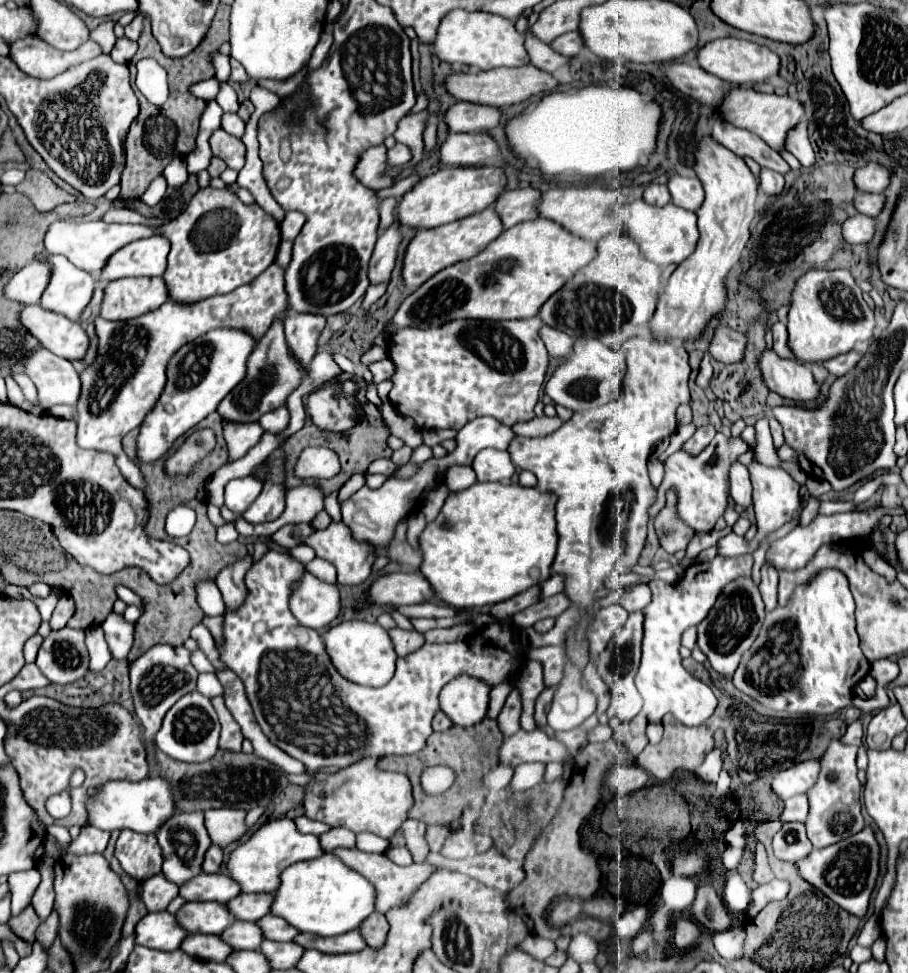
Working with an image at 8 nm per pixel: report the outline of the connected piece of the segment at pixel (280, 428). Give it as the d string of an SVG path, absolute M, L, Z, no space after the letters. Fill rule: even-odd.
M280 406L280 408L274 408L270 410L268 414L264 414L260 418L260 426L270 432L270 434L282 434L286 428L288 428L288 422L290 422L290 414L288 414L288 408L286 406Z

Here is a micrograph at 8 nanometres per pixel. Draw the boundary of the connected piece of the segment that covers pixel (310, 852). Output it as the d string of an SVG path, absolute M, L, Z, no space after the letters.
M280 818L280 820L266 822L248 840L238 844L230 852L224 866L228 870L228 876L240 884L242 892L274 892L274 888L278 886L278 876L282 868L288 868L290 864L300 862L300 860L318 858L322 854L324 852L316 836L300 834L294 828L294 822L290 818Z

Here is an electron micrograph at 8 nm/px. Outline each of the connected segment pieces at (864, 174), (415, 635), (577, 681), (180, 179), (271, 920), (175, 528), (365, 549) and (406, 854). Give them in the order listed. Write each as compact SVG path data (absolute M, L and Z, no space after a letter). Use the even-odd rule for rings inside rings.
M866 164L854 172L854 184L862 192L880 194L890 182L890 174L880 164Z
M392 628L392 630L388 630L388 636L390 636L392 644L394 644L394 650L396 650L398 654L400 654L400 650L402 650L400 656L406 656L408 652L418 650L418 648L424 644L424 636L422 636L420 632L416 632L416 630L406 632L406 630L402 630L402 628Z
M566 664L564 680L548 712L548 724L554 730L574 730L596 710L596 696L582 686L582 670Z
M176 155L176 158L171 160L170 164L166 166L164 176L166 176L168 186L172 186L172 188L180 188L180 186L184 186L189 176L186 158Z
M262 916L262 920L258 920L258 926L262 928L262 936L266 940L274 940L274 942L290 942L298 932L294 932L294 928L290 928L286 924L286 920L280 920L278 916Z
M176 506L166 516L166 532L170 536L188 536L196 524L196 512L190 506Z
M332 522L326 530L312 532L306 546L314 548L316 556L328 560L338 570L338 584L362 584L372 572L376 548L352 536L344 522Z
M402 846L402 848L390 848L390 850L386 852L386 856L388 856L392 862L402 864L402 866L412 864L412 856L410 856L410 850L408 850L406 846Z

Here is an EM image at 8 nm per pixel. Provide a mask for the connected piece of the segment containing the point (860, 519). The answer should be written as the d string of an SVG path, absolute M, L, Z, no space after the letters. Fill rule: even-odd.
M866 508L866 510L852 510L852 512L844 512L844 514L830 514L830 516L816 516L812 520L810 526L802 528L796 526L788 536L784 536L782 540L776 540L770 550L768 550L768 560L774 562L774 566L778 570L786 568L786 570L798 570L802 568L812 556L814 550L818 550L824 542L848 542L848 540L856 540L862 536L868 536L872 526L882 518L882 510L880 508Z

